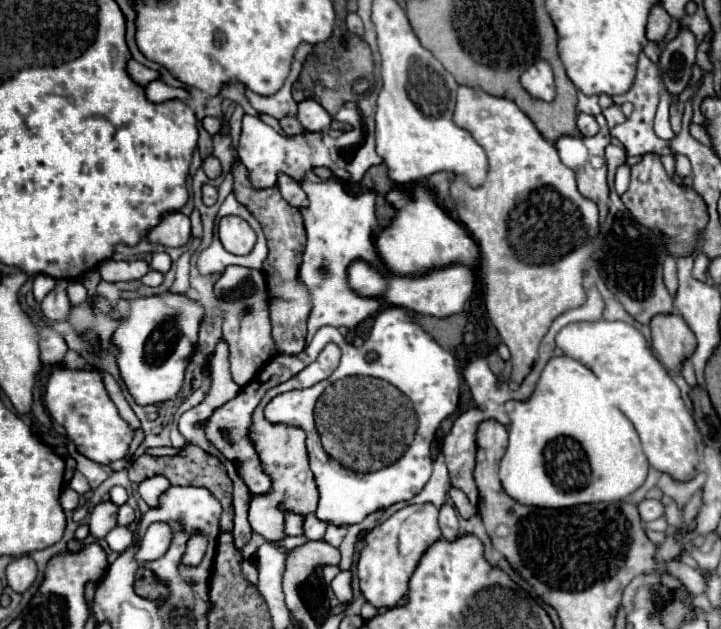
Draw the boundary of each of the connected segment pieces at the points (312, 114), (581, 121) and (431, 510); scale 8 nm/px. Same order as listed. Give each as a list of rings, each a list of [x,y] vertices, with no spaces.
[[[306,99],[306,101],[298,103],[296,117],[304,131],[324,131],[332,123],[332,117],[328,115],[328,111],[314,99]]]
[[[580,113],[580,115],[578,115],[578,129],[580,129],[580,133],[582,133],[584,137],[588,137],[588,135],[596,135],[600,127],[598,127],[594,115]]]
[[[424,503],[424,505],[406,505],[404,509],[396,511],[390,519],[386,519],[384,523],[376,525],[366,537],[364,537],[364,547],[360,549],[358,555],[358,563],[356,563],[356,571],[358,571],[358,579],[360,579],[360,591],[366,597],[368,603],[372,603],[374,607],[394,607],[406,593],[408,593],[408,579],[412,577],[414,569],[418,567],[420,557],[426,553],[426,549],[436,543],[442,537],[440,527],[438,527],[438,507],[432,503]]]

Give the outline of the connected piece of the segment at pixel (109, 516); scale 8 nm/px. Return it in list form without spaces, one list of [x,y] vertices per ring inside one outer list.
[[[100,503],[94,507],[94,511],[90,513],[90,535],[96,539],[104,539],[108,535],[110,529],[116,527],[116,513],[118,513],[118,505],[114,503]]]

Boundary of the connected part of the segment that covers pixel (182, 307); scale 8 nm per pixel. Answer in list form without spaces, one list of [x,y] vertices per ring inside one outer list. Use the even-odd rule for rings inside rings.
[[[154,295],[130,301],[130,315],[122,319],[112,335],[116,345],[116,363],[120,377],[138,405],[152,405],[174,399],[182,387],[184,371],[198,341],[198,325],[204,317],[204,307],[186,295]]]

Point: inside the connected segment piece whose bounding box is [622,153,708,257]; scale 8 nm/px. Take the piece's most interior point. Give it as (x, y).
(655, 201)

